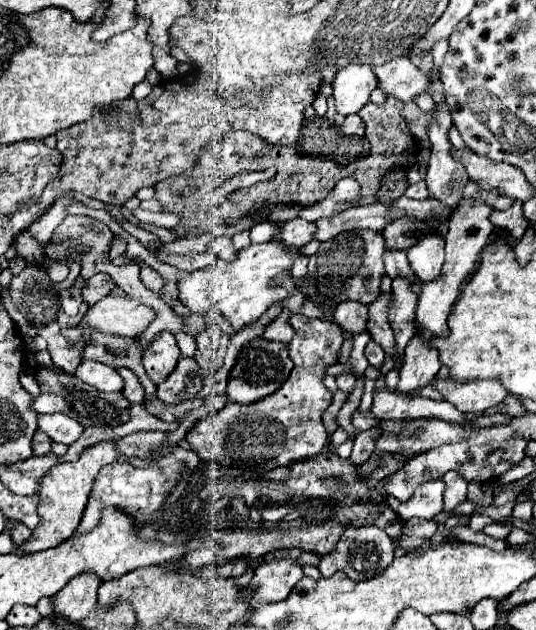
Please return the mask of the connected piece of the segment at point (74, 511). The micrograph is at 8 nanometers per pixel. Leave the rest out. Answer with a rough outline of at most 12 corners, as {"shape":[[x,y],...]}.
{"shape":[[112,441],[54,465],[38,483],[40,523],[22,553],[74,535]]}

